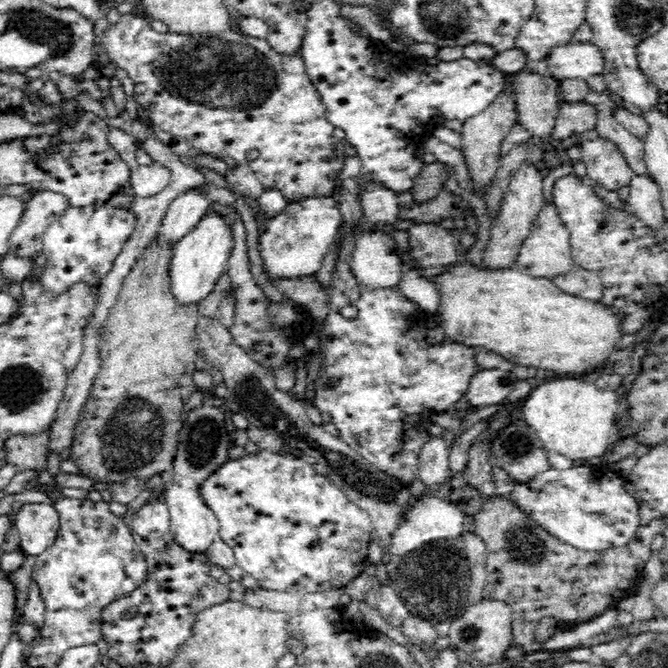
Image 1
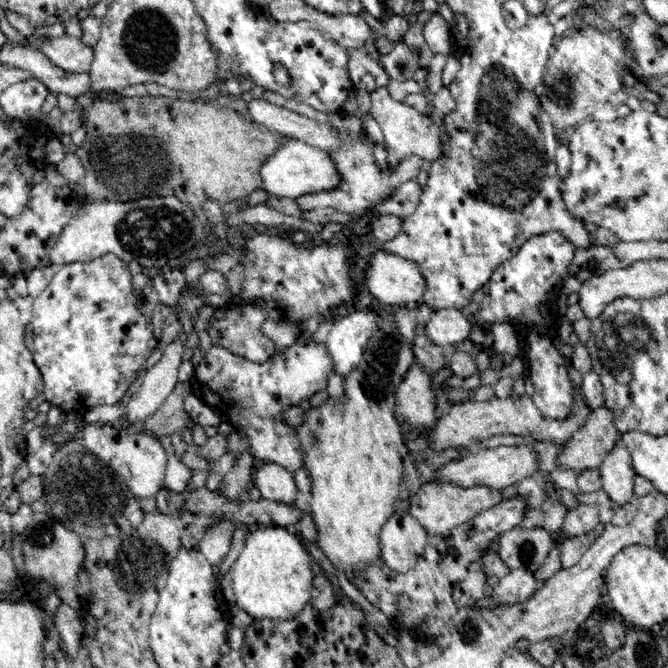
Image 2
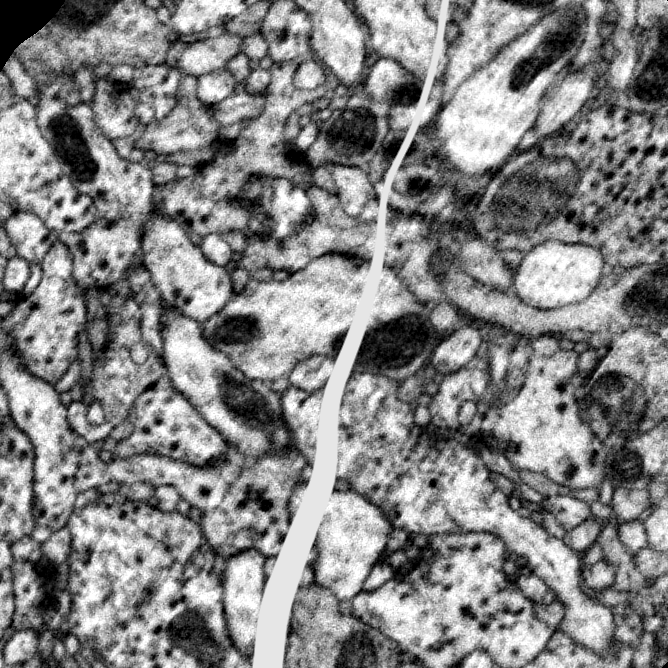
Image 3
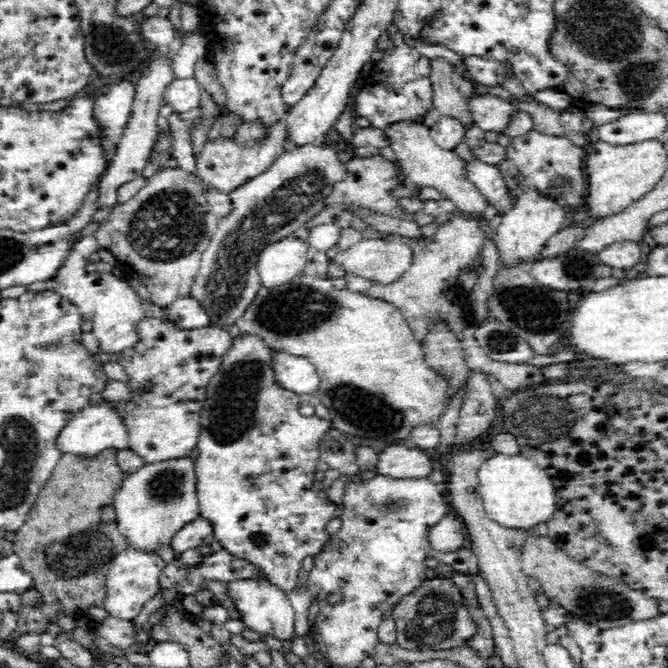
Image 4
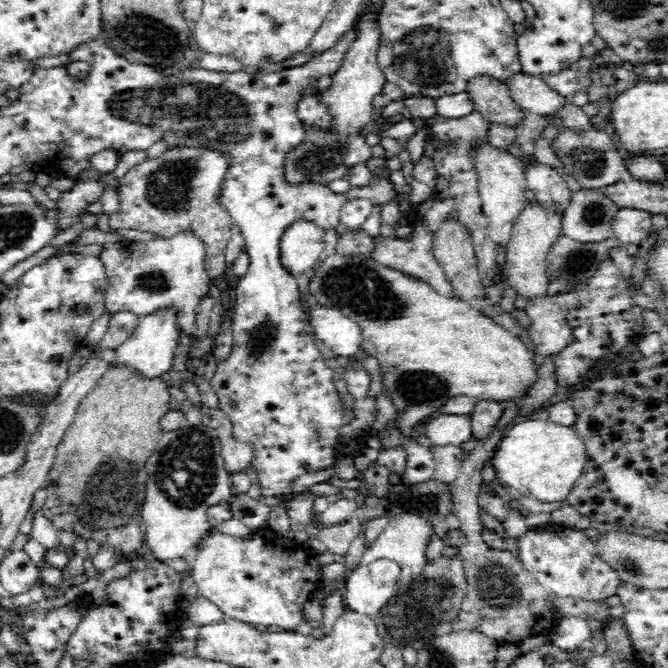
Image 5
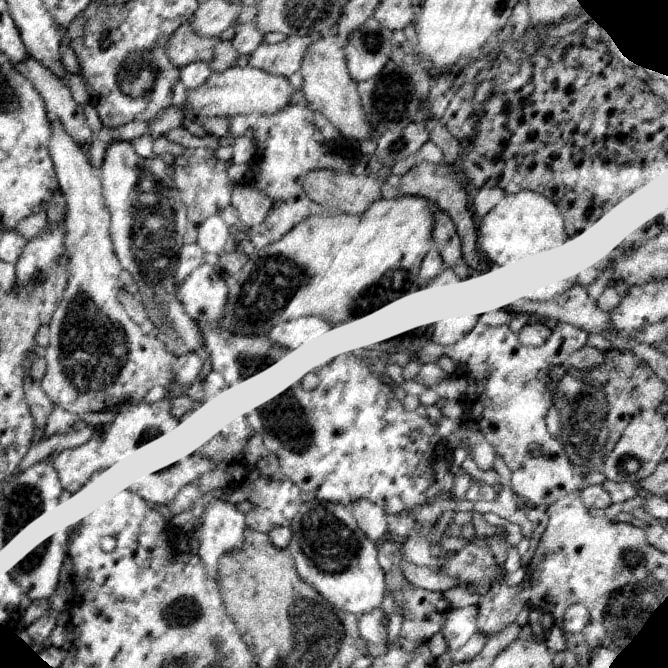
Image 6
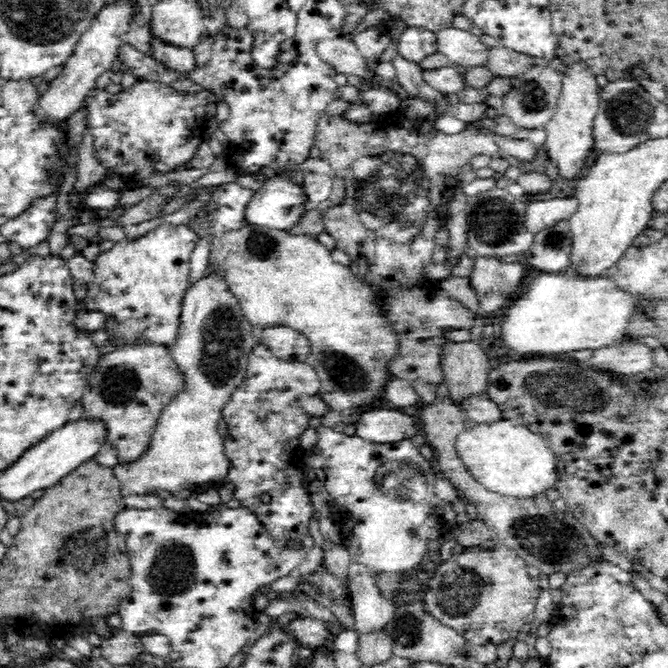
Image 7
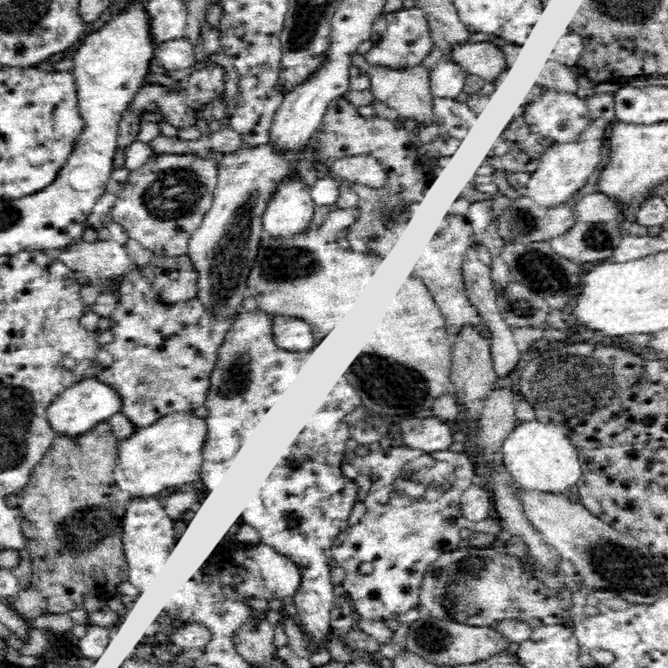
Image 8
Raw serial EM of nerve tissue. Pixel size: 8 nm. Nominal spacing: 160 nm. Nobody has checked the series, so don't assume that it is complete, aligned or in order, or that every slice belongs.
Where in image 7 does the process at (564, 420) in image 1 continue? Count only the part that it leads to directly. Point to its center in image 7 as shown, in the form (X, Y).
(508, 458)

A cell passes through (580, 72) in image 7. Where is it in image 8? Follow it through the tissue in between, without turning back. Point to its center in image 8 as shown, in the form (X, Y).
(565, 167)

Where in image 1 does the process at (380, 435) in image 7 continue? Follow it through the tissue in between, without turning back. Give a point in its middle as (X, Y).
(488, 387)

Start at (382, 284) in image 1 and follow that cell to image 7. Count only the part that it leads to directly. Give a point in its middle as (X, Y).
(289, 345)

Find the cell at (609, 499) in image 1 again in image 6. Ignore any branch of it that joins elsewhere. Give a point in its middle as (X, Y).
(642, 306)

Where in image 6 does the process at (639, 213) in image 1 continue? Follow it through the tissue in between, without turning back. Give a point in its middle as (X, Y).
(394, 12)

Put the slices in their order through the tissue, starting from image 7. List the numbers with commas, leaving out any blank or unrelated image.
7, 3, 8, 4, 6, 5, 2, 1

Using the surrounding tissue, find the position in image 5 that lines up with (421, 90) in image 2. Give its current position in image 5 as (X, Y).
(124, 182)

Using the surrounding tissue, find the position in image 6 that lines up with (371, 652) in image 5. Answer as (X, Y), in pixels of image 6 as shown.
(588, 509)

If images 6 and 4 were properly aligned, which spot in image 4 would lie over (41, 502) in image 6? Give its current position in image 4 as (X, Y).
(16, 266)

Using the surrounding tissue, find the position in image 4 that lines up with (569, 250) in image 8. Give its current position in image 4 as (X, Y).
(542, 280)

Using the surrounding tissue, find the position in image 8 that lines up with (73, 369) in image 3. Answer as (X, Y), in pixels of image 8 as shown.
(136, 166)

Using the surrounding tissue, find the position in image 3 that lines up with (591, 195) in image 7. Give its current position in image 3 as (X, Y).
(386, 48)

